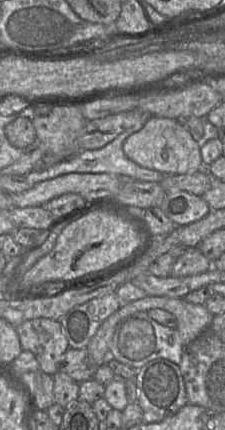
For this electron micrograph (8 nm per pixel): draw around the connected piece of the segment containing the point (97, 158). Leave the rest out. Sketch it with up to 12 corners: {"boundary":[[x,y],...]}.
{"boundary":[[135,124],[102,148],[81,151],[25,177],[31,185],[70,173],[107,173],[159,183],[165,176],[123,151]]}

